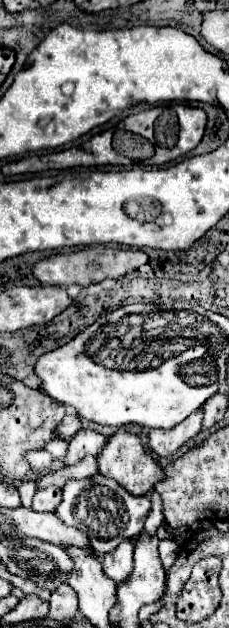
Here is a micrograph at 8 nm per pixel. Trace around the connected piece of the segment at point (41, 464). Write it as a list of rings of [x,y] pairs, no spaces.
[[[42,450],[42,452],[32,452],[26,460],[30,460],[30,468],[34,470],[34,472],[42,472],[42,470],[46,470],[46,468],[50,468],[52,466],[52,462],[54,462],[54,458],[46,452],[46,450]]]

